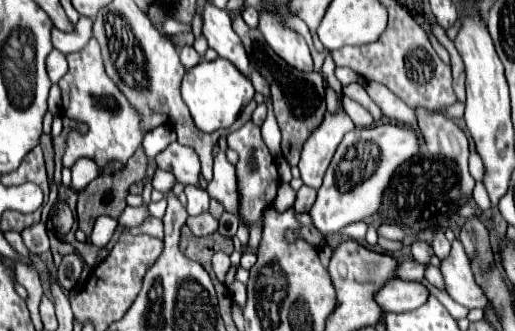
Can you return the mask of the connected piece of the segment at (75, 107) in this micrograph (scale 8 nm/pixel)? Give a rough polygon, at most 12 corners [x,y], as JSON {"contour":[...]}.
{"contour":[[95,37],[67,55],[61,111],[67,135],[63,167],[127,163],[145,131],[103,71]]}

